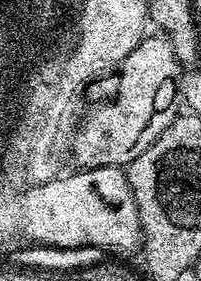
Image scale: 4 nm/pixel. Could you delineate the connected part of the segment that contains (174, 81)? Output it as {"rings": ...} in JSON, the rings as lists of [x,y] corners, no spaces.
{"rings":[[[147,35],[139,46],[129,52],[124,64],[124,70],[118,76],[110,80],[101,81],[91,89],[91,93],[98,99],[97,108],[92,109],[91,117],[88,117],[88,125],[85,126],[84,139],[76,145],[73,156],[74,164],[77,163],[83,169],[96,169],[102,165],[117,165],[126,167],[130,165],[141,151],[145,151],[173,123],[177,116],[175,110],[175,97],[181,93],[181,62],[176,46],[172,45],[166,36],[158,35],[152,37]]]}

